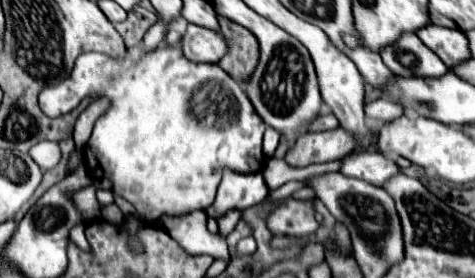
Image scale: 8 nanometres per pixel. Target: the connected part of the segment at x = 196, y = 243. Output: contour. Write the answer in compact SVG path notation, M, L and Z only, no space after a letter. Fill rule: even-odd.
M196 210L187 212L183 216L163 216L161 218L161 226L191 256L209 254L213 258L228 259L230 253L227 250L227 240L219 232L211 234L207 228L207 220L204 219L204 213L206 213L204 210Z

